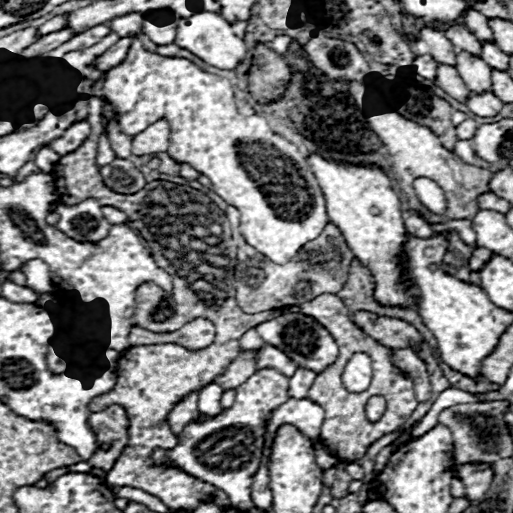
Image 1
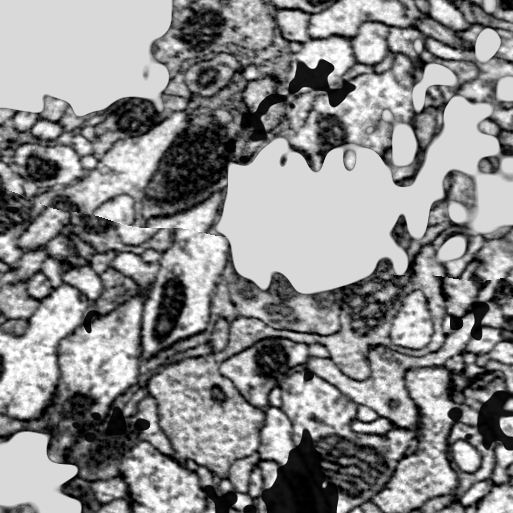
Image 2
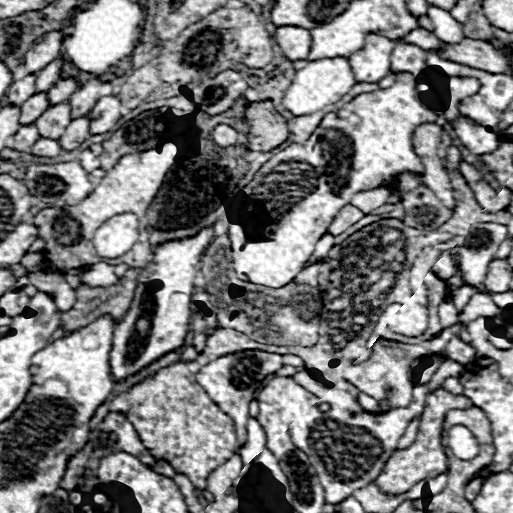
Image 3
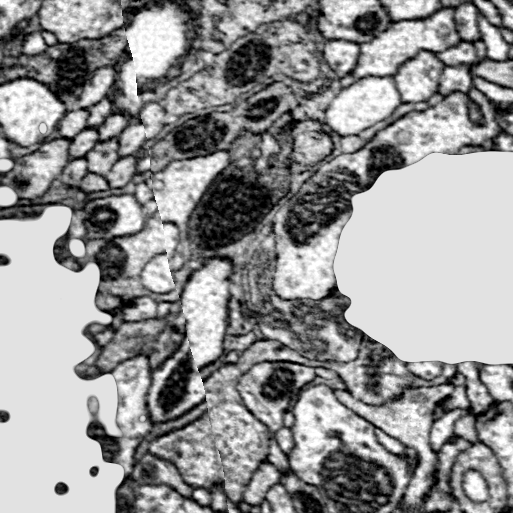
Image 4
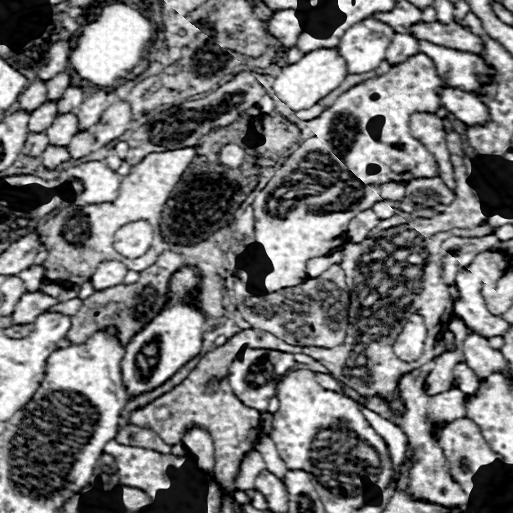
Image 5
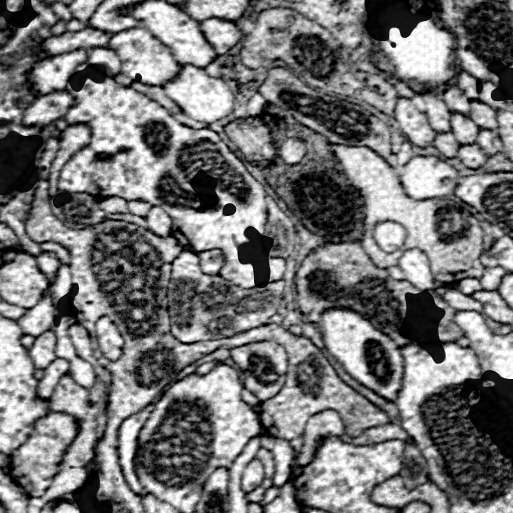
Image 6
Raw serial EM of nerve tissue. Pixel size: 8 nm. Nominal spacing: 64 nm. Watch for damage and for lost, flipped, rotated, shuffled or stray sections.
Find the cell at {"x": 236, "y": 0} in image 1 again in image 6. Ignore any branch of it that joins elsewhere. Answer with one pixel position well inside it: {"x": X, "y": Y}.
{"x": 222, "y": 35}

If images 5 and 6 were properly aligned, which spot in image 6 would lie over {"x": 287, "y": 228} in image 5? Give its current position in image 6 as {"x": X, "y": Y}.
{"x": 234, "y": 220}

